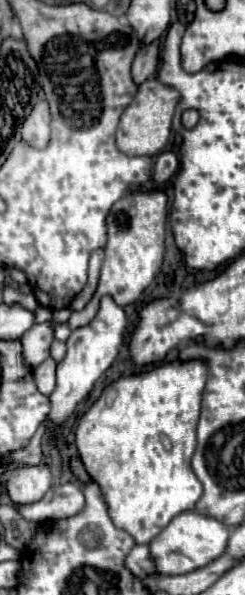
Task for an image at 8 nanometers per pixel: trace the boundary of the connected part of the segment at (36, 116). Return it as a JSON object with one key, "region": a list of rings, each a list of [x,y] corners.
{"region":[[[45,100],[37,102],[31,114],[21,126],[21,138],[33,148],[45,148],[49,144],[49,104]]]}

